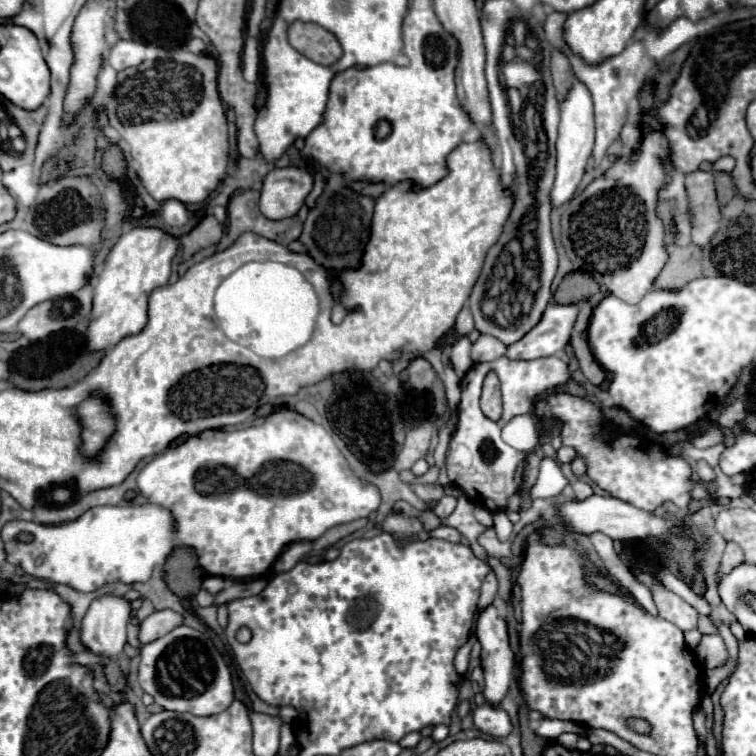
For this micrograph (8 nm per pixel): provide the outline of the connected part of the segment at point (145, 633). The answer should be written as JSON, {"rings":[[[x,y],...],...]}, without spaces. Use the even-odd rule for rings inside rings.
{"rings":[[[171,609],[155,611],[139,625],[139,639],[141,643],[151,643],[161,635],[167,635],[169,631],[173,631],[173,627],[179,627],[179,625],[183,625],[183,617],[177,611],[171,611]]]}

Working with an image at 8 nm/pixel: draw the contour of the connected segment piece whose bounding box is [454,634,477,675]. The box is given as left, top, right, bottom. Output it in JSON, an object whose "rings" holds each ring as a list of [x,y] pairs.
{"rings":[[[472,634],[469,637],[468,642],[465,645],[463,645],[456,653],[454,659],[454,667],[456,671],[461,675],[465,674],[468,670],[470,653],[475,641],[477,641],[477,637],[475,634]]]}

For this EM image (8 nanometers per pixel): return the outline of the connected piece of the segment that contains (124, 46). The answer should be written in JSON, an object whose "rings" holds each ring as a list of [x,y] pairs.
{"rings":[[[117,41],[107,55],[107,63],[117,71],[135,67],[145,59],[145,45],[137,41]]]}

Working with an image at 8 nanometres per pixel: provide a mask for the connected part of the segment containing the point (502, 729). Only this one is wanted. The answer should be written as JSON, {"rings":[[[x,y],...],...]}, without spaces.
{"rings":[[[481,705],[473,711],[473,719],[475,719],[475,727],[487,735],[493,737],[507,737],[513,729],[511,725],[511,717],[505,709],[501,709],[499,705]]]}

